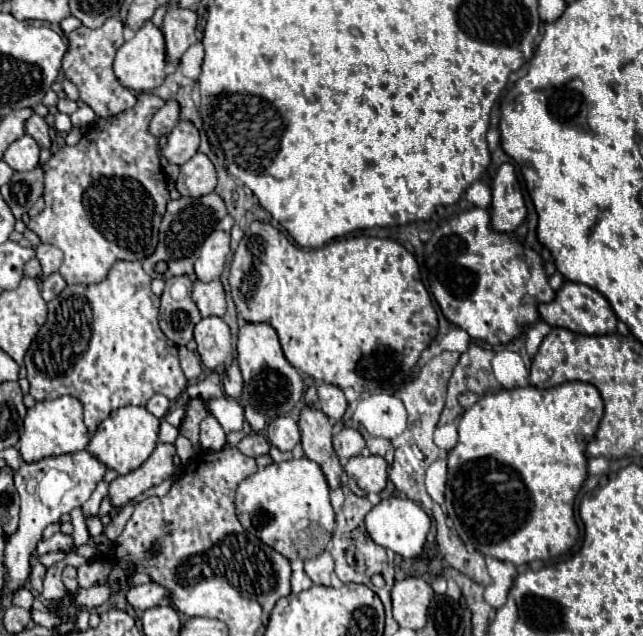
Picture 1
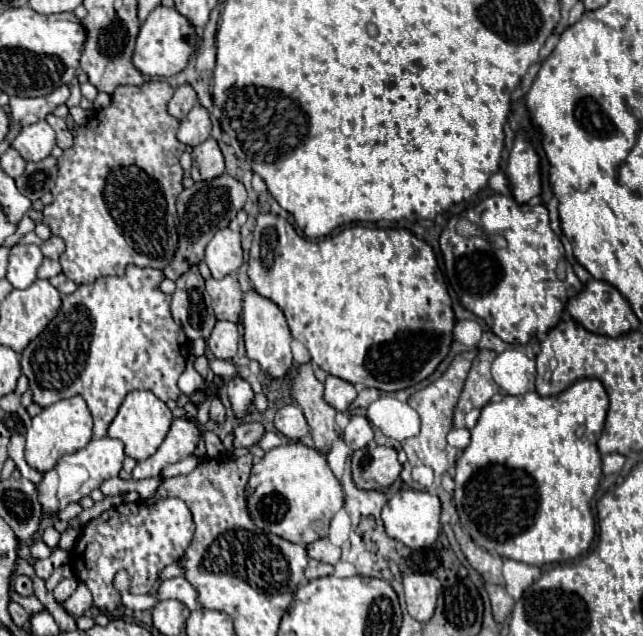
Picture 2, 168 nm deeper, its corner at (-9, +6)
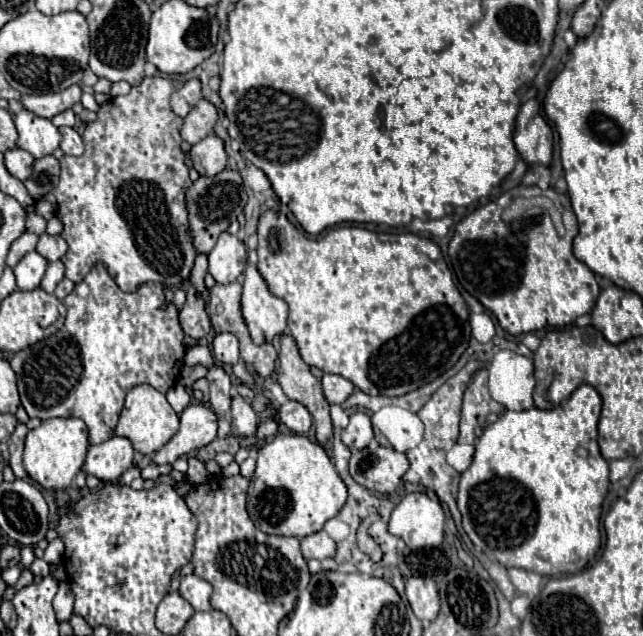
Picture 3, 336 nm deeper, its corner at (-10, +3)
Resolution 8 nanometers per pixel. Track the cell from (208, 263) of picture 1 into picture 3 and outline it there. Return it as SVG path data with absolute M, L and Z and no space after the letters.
M222 233L218 237L218 243L208 255L208 263L210 263L208 271L218 283L232 283L246 267L246 261L248 255L244 243L236 235Z

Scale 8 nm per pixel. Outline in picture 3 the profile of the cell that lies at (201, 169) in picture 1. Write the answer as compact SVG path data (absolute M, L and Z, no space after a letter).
M208 135L200 143L192 145L190 157L192 157L194 169L204 177L214 177L228 165L226 153L224 153L224 143L216 135Z

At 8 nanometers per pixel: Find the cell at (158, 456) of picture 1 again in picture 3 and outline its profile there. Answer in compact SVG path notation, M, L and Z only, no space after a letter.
M202 403L188 405L180 415L180 429L162 449L156 451L152 463L172 465L178 457L206 447L216 439L216 429L218 419L212 409Z

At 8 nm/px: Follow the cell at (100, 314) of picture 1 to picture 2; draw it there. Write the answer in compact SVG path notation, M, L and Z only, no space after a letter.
M129 266L123 278L105 276L99 278L93 288L91 284L83 284L73 294L63 296L59 314L21 352L21 372L29 378L33 402L47 408L59 400L73 398L75 394L83 396L93 416L93 436L103 438L107 436L107 428L113 422L121 402L131 390L149 390L165 402L177 400L181 394L177 388L177 378L185 370L189 340L169 312L171 296L159 290L163 278L165 276L161 270Z

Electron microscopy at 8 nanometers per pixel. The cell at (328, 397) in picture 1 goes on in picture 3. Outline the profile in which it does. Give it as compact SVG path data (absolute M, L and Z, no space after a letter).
M324 375L322 389L324 389L324 397L328 399L330 405L342 405L352 395L354 385L340 375Z

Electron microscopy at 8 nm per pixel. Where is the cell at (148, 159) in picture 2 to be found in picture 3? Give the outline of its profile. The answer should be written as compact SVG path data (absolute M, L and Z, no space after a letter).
M146 77L142 85L132 87L128 95L114 97L98 109L96 121L88 123L82 133L86 147L84 155L64 155L60 159L60 181L52 193L58 203L56 217L64 225L60 237L68 243L68 253L62 257L62 263L66 267L66 277L74 283L82 281L96 263L108 269L122 291L134 291L140 283L178 287L188 279L196 251L188 235L188 213L184 203L184 191L192 181L180 149L182 119L170 109L170 95L178 87L180 83L176 79Z

